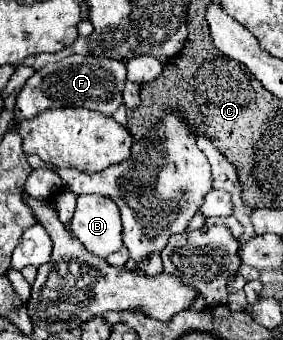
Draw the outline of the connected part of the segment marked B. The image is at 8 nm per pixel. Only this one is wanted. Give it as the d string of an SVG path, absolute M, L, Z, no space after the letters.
M83 194L77 198L77 208L67 228L91 254L103 258L123 246L119 208L99 194Z

